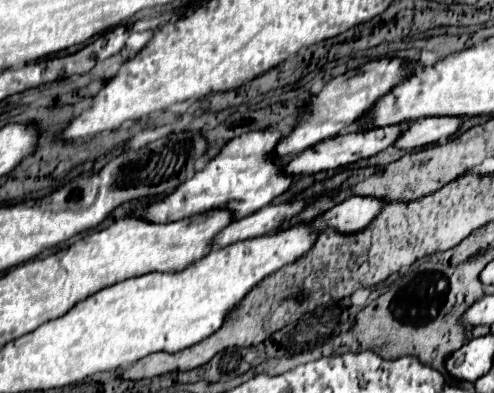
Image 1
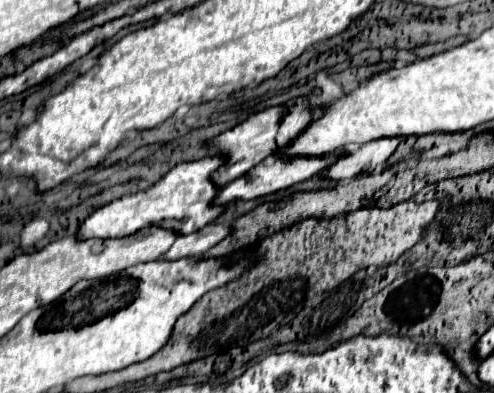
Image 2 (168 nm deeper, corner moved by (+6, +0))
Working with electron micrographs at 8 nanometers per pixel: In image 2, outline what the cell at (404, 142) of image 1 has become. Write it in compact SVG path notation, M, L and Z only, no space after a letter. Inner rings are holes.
M390 136L384 140L372 140L370 144L362 144L360 148L348 152L344 158L334 162L324 174L332 180L344 180L344 178L352 178L354 174L364 172L364 170L372 172L376 166L380 166L394 154L394 150L398 148L400 142L402 142L402 138Z

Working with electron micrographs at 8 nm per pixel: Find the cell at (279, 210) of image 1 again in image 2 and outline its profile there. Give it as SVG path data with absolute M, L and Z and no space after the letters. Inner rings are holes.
M214 222L194 234L178 236L170 252L166 252L166 260L178 260L178 258L192 258L192 256L202 256L208 252L214 244L224 240L230 234L230 224L224 222Z

